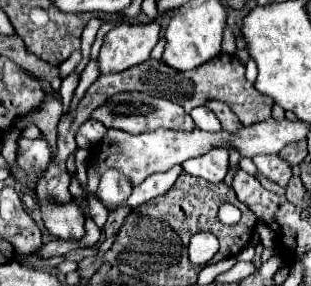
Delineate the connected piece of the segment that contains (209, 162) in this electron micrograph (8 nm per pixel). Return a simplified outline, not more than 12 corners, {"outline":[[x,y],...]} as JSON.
{"outline":[[213,149],[207,157],[185,161],[183,171],[209,183],[227,175],[229,153]]}

